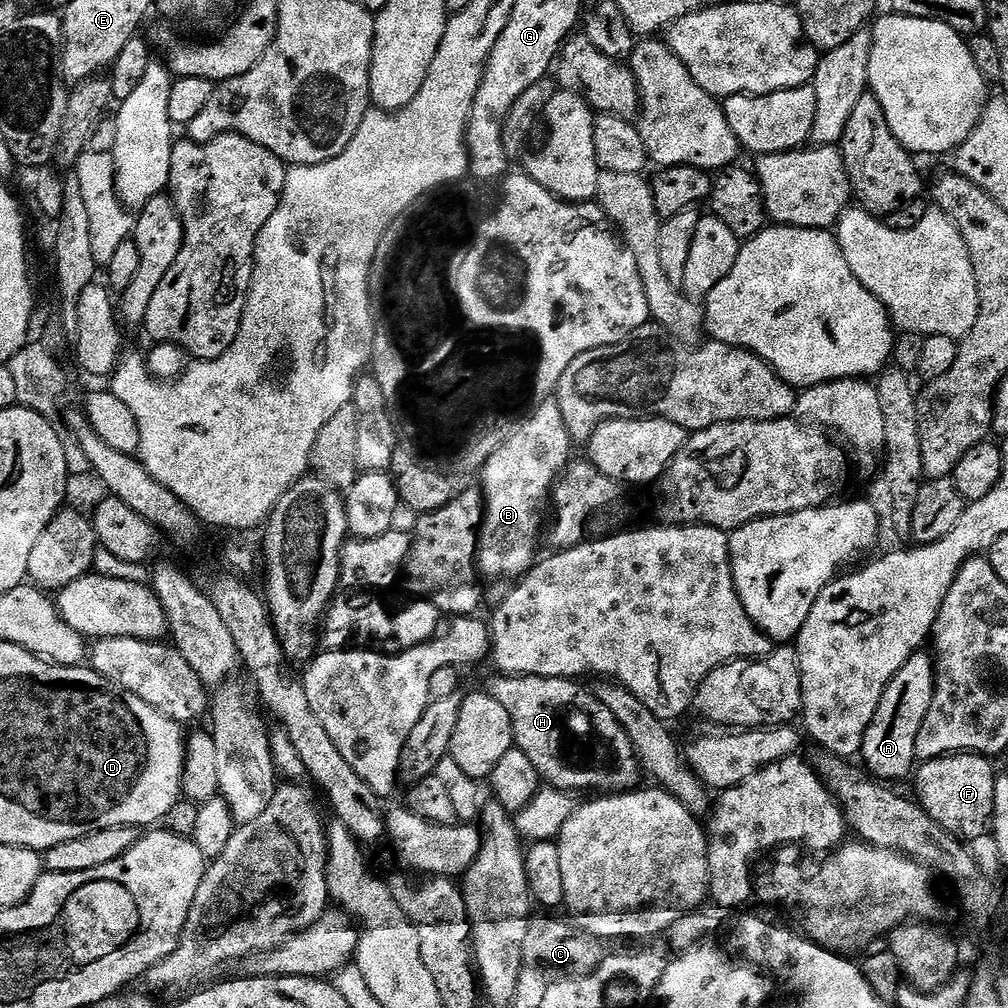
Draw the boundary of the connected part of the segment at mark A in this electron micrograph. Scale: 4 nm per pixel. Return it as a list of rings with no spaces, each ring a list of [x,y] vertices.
[[[924,650],[914,653],[906,666],[894,674],[890,686],[886,686],[886,694],[882,694],[882,702],[878,702],[878,714],[874,714],[874,722],[870,722],[864,735],[863,767],[877,781],[896,782],[892,780],[902,779],[908,771],[909,775],[917,763],[918,730],[922,730],[922,722],[926,722],[936,689],[936,665],[933,657],[926,653]]]

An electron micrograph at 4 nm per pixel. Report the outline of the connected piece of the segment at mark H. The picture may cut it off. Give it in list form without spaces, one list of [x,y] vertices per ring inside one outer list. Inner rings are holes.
[[[503,674],[493,675],[490,691],[494,698],[498,698],[498,702],[502,702],[502,707],[506,710],[506,714],[510,714],[510,722],[512,723],[512,739],[515,747],[522,750],[522,754],[526,754],[526,758],[530,758],[530,762],[534,762],[534,770],[538,770],[541,781],[545,785],[560,789],[561,792],[569,794],[577,794],[576,792],[592,792],[588,794],[619,794],[621,792],[630,792],[637,787],[636,784],[642,777],[642,765],[636,755],[636,748],[632,745],[626,730],[614,718],[614,714],[610,714],[607,706],[596,697],[595,691],[590,687],[583,688],[583,683],[576,680],[567,680],[566,678],[542,678],[541,676],[505,676]]]

